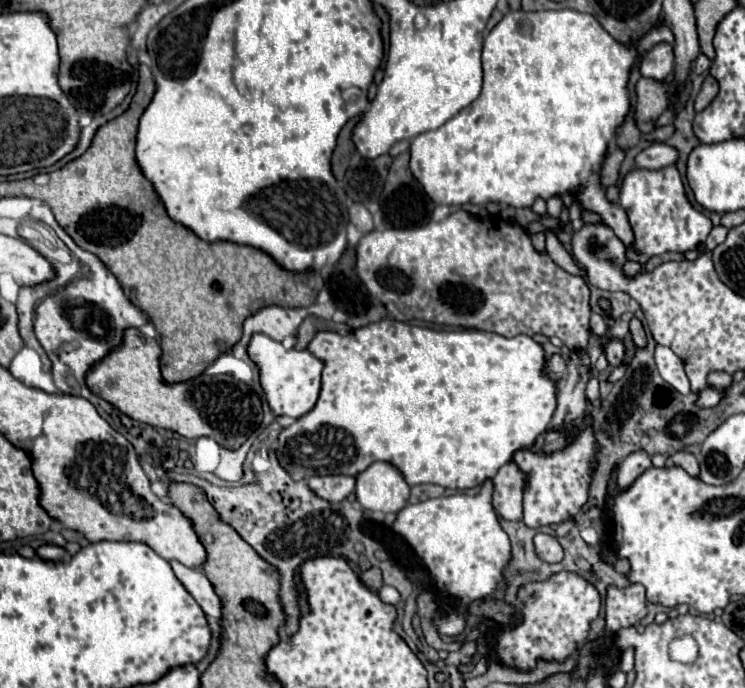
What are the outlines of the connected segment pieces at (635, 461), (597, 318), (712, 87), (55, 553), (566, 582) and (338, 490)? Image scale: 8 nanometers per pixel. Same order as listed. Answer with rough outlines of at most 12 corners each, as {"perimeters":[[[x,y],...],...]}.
{"perimeters":[[[634,452],[618,470],[618,490],[632,486],[652,464],[646,452]],[[600,312],[590,318],[596,336],[608,334],[608,320]],[[706,76],[694,104],[702,112],[716,96],[718,82]],[[42,546],[36,550],[42,560],[62,560],[64,548]],[[572,572],[520,588],[524,624],[492,636],[498,662],[532,670],[584,644],[600,610]],[[312,476],[308,486],[328,502],[342,502],[356,486],[354,476]]]}

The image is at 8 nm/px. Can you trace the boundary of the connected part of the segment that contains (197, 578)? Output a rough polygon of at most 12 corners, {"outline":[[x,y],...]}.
{"outline":[[170,562],[206,616],[222,618],[224,602],[202,568]]}

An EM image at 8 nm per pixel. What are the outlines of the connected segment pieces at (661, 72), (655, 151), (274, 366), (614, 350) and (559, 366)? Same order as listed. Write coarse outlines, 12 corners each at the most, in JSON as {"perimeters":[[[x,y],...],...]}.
{"perimeters":[[[658,42],[646,52],[640,74],[664,80],[674,70],[672,44]],[[654,142],[636,156],[636,166],[660,170],[678,162],[678,150]],[[264,334],[248,354],[276,416],[316,406],[324,362]],[[610,338],[602,352],[610,366],[624,360],[624,342]],[[550,356],[546,372],[554,380],[560,380],[566,358]]]}

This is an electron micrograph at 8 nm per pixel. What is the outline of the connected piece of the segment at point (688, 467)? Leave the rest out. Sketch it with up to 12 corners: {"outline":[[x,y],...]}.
{"outline":[[676,452],[666,460],[666,468],[680,466],[692,478],[700,476],[698,462],[688,452]]}

